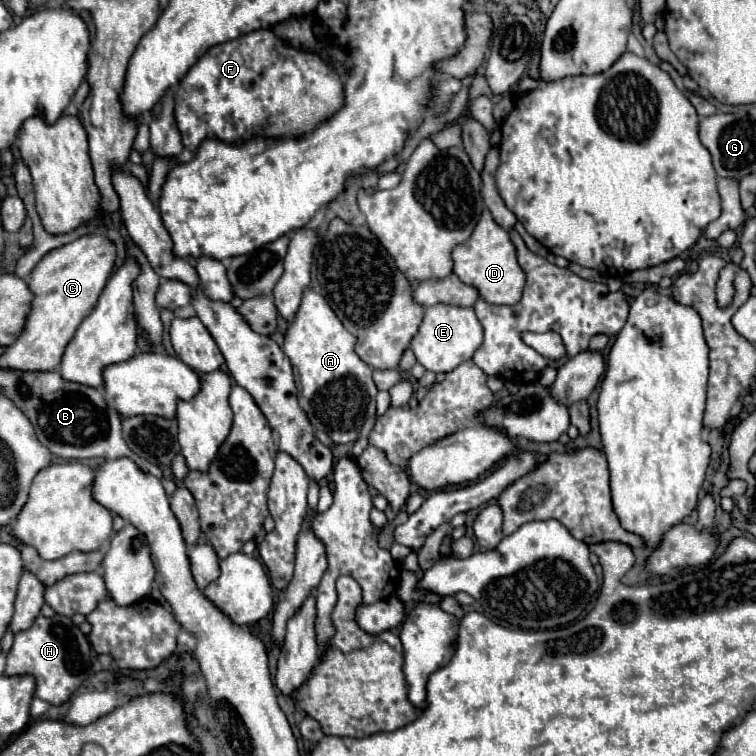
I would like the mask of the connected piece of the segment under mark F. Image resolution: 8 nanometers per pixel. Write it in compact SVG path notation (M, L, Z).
M259 29L237 37L235 41L211 47L181 79L173 97L175 121L181 131L183 145L195 153L207 137L219 137L221 141L245 141L253 135L287 137L307 133L307 129L313 129L319 121L323 121L323 117L331 117L331 113L343 105L343 83L337 71L331 69L317 53L295 49L283 43L271 29Z

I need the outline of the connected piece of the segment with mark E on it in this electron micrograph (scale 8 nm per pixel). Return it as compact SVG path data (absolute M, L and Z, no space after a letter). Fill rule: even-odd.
M431 305L425 309L423 323L417 335L411 341L411 349L417 361L433 373L447 373L457 365L469 361L477 347L483 343L483 327L479 325L473 307L457 307L457 305Z

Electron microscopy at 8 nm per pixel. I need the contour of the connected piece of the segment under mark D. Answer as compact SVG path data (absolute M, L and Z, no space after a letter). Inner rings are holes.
M487 209L483 211L473 235L453 249L453 261L453 273L463 283L479 289L483 301L493 305L515 305L515 301L519 301L525 285L525 273L517 263L517 251L509 239L509 231L499 227Z

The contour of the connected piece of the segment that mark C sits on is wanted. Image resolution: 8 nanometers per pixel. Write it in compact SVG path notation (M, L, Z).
M93 233L49 251L35 265L29 281L29 289L35 295L31 313L27 317L21 337L11 347L7 347L7 353L3 353L3 365L7 365L7 369L23 369L23 371L59 369L63 351L71 341L71 337L75 335L75 329L97 305L99 293L103 291L111 275L115 255L117 249L113 241L101 233Z

